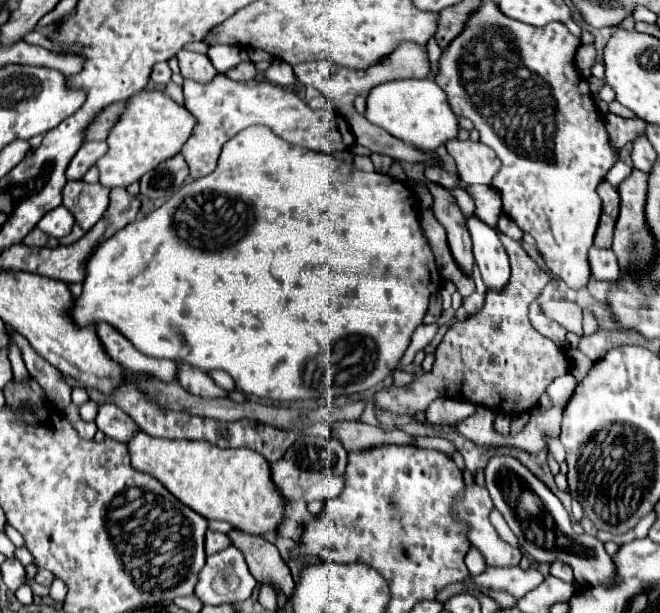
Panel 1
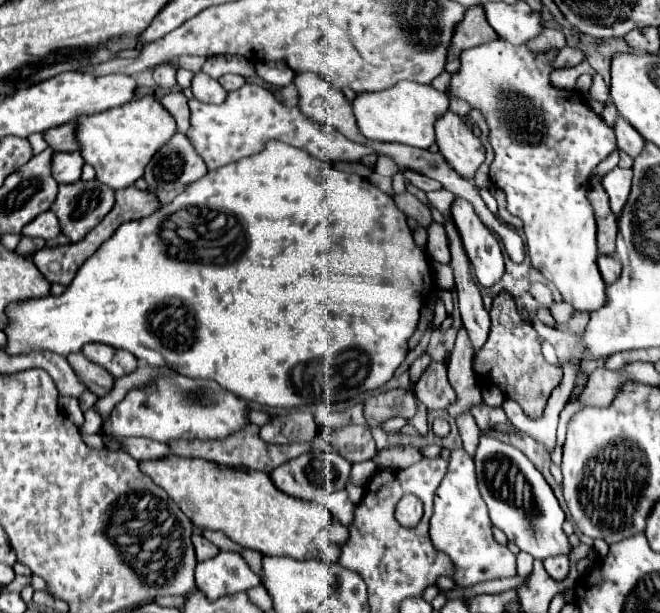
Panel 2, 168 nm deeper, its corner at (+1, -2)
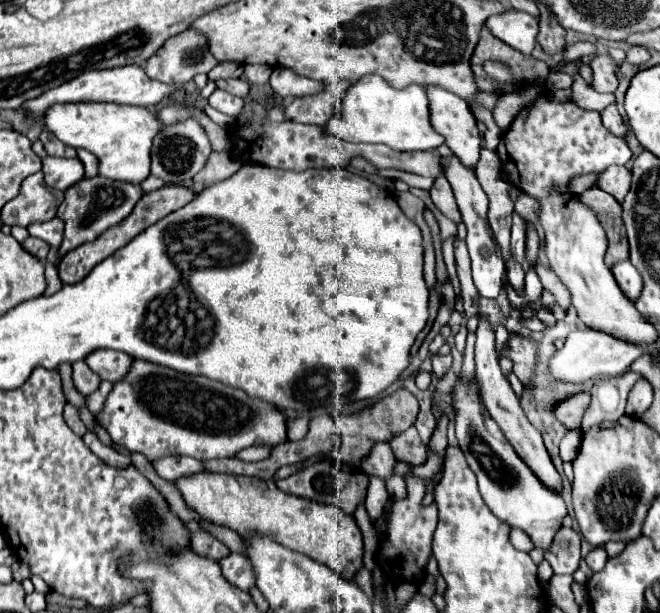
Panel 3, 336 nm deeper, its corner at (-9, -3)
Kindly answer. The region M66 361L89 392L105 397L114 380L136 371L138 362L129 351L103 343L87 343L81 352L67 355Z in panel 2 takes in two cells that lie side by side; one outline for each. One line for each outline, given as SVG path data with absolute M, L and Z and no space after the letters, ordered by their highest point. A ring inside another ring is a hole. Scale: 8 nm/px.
M87 343L82 347L81 353L87 360L108 370L114 380L134 373L138 366L136 357L131 355L129 351L116 349L103 343Z
M81 352L67 355L66 361L68 361L68 364L74 370L74 374L82 381L86 389L98 395L98 398L108 395L114 386L114 379L111 378L108 370L87 360Z

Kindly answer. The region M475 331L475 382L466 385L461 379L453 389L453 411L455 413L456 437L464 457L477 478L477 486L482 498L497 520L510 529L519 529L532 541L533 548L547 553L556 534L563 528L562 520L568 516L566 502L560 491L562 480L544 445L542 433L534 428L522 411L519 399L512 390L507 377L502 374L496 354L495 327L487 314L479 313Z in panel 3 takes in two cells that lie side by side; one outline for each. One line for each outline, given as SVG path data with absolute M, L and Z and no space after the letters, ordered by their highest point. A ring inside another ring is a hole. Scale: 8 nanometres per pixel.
M479 313L477 317L479 322L475 331L475 381L477 381L479 386L481 403L487 408L489 416L500 427L504 439L508 440L521 460L526 462L527 466L536 473L540 480L543 480L550 488L557 489L558 493L560 493L561 476L556 471L554 463L548 455L542 433L537 428L534 428L524 415L525 413L522 411L516 393L514 393L510 383L508 383L507 377L502 374L503 371L500 369L500 364L498 364L495 327L492 327L487 314Z
M458 379L453 394L456 437L468 465L476 474L477 486L486 506L504 525L523 531L532 541L533 548L547 553L556 534L563 528L562 520L568 516L564 498L557 489L540 480L504 439L500 427L481 403L477 381L466 385Z

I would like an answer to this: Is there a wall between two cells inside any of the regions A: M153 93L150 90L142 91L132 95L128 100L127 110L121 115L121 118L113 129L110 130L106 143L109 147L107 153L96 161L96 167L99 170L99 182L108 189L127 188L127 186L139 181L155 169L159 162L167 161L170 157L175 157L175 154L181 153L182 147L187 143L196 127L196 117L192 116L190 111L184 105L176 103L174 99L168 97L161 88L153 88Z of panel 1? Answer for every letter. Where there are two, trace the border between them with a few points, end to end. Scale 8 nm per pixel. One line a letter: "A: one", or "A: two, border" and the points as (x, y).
A: one

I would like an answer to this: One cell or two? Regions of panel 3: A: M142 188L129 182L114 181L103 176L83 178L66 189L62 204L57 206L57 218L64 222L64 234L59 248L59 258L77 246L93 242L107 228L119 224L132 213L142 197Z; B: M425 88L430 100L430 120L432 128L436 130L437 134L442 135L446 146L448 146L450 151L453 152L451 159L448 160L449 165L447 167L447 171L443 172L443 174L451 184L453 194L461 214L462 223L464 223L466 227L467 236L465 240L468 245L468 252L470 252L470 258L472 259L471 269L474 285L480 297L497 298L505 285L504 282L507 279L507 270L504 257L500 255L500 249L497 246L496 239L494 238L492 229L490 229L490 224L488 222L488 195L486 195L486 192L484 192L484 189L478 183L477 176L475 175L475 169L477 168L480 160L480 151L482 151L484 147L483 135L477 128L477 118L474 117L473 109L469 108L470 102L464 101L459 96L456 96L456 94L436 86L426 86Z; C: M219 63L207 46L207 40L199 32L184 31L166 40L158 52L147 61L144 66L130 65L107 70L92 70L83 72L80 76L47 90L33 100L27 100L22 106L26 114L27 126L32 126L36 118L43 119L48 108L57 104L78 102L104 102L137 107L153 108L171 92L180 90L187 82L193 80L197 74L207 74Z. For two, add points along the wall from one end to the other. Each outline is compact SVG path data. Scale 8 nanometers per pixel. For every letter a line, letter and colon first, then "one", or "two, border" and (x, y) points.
A: one
B: two, border (453, 155), (466, 167), (474, 169)
C: two, border (144, 66), (144, 71), (150, 77), (165, 83), (177, 84), (180, 87)

